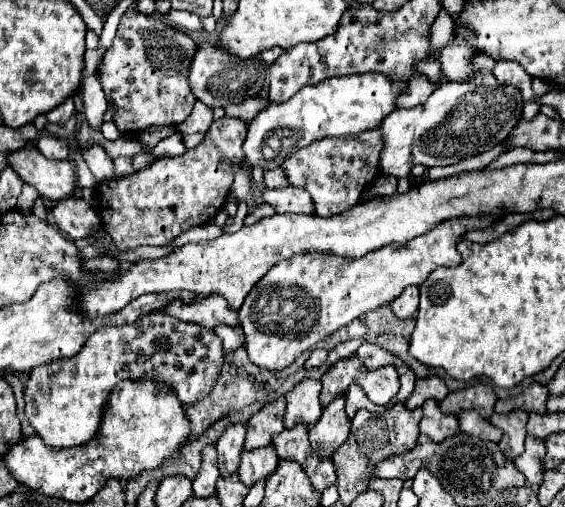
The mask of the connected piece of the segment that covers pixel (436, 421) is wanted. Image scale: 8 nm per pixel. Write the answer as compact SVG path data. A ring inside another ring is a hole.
M428 400L422 406L422 422L420 422L420 432L424 432L428 438L434 442L446 440L458 432L458 420L456 416L446 416L440 412L436 400Z

